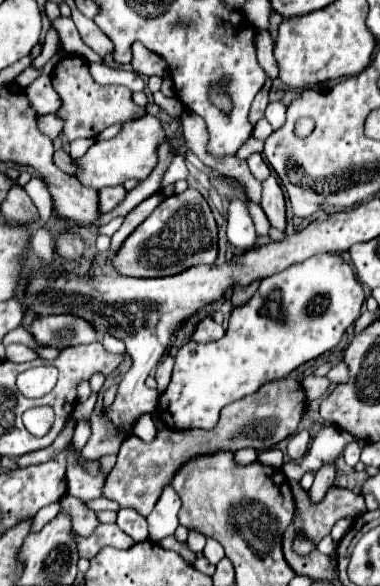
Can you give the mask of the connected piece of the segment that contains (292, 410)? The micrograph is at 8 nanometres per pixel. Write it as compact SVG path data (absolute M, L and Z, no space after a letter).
M294 377L278 379L278 383L266 383L254 395L230 403L222 409L222 419L214 431L174 431L158 429L154 441L146 443L136 435L129 435L121 444L114 471L104 483L104 497L120 503L120 507L136 509L148 517L154 509L162 489L170 485L176 471L198 455L214 455L218 451L238 451L252 447L258 453L274 447L282 439L290 437L306 411L306 391Z

